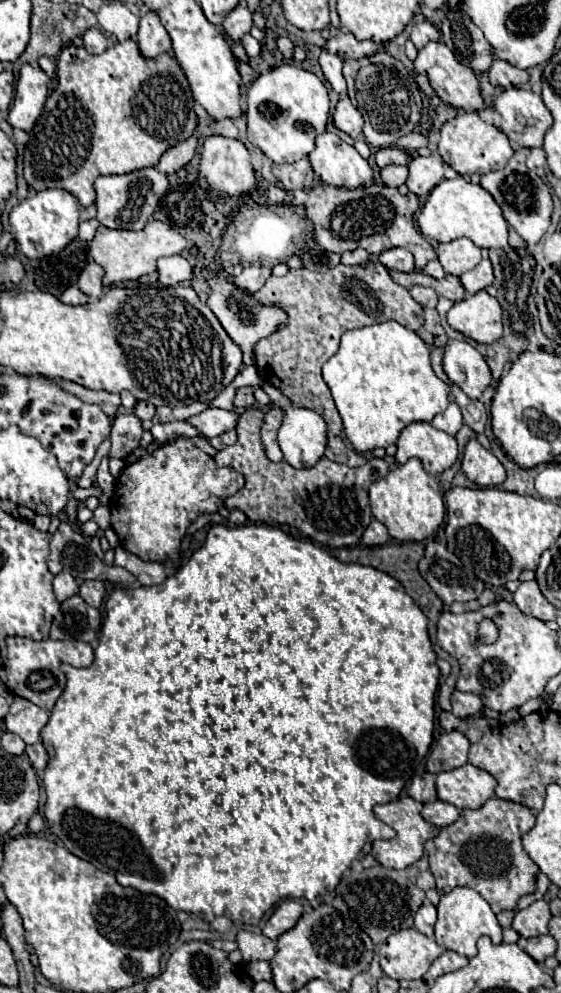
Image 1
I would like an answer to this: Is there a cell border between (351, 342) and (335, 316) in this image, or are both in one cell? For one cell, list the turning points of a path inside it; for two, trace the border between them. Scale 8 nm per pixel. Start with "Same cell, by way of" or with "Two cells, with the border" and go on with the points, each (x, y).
Two cells, with the border (322, 369), (322, 366), (338, 351), (341, 337), (348, 330), (364, 328), (364, 326), (371, 326), (372, 324), (379, 324), (385, 322)

